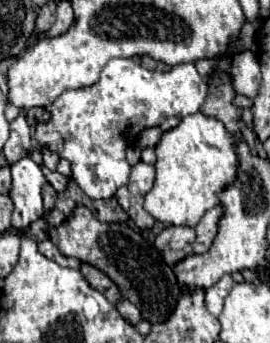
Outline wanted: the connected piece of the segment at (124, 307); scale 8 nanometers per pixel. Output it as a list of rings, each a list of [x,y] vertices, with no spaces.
[[[123,299],[123,301],[117,303],[117,311],[119,311],[121,317],[127,319],[131,325],[135,325],[137,321],[141,321],[141,315],[135,315],[135,305],[133,305],[131,301],[127,301],[127,299]]]

